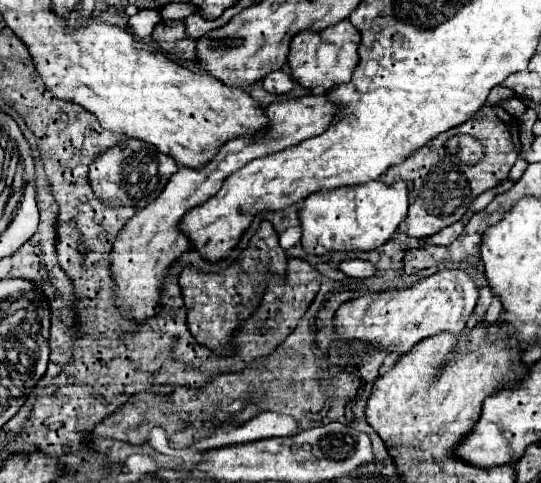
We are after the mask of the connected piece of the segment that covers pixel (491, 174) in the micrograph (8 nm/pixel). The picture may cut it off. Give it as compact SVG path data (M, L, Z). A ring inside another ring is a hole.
M483 106L477 114L467 122L443 132L423 148L419 148L413 156L403 160L397 166L391 166L383 176L385 184L391 186L405 178L409 182L409 214L407 214L407 236L427 238L443 230L445 226L455 224L467 212L469 204L489 188L495 188L499 182L507 180L511 166L519 154L519 126L511 114L507 114L501 106ZM459 134L469 134L481 140L485 148L485 158L475 166L465 166L459 158L449 156L443 150L447 138Z

